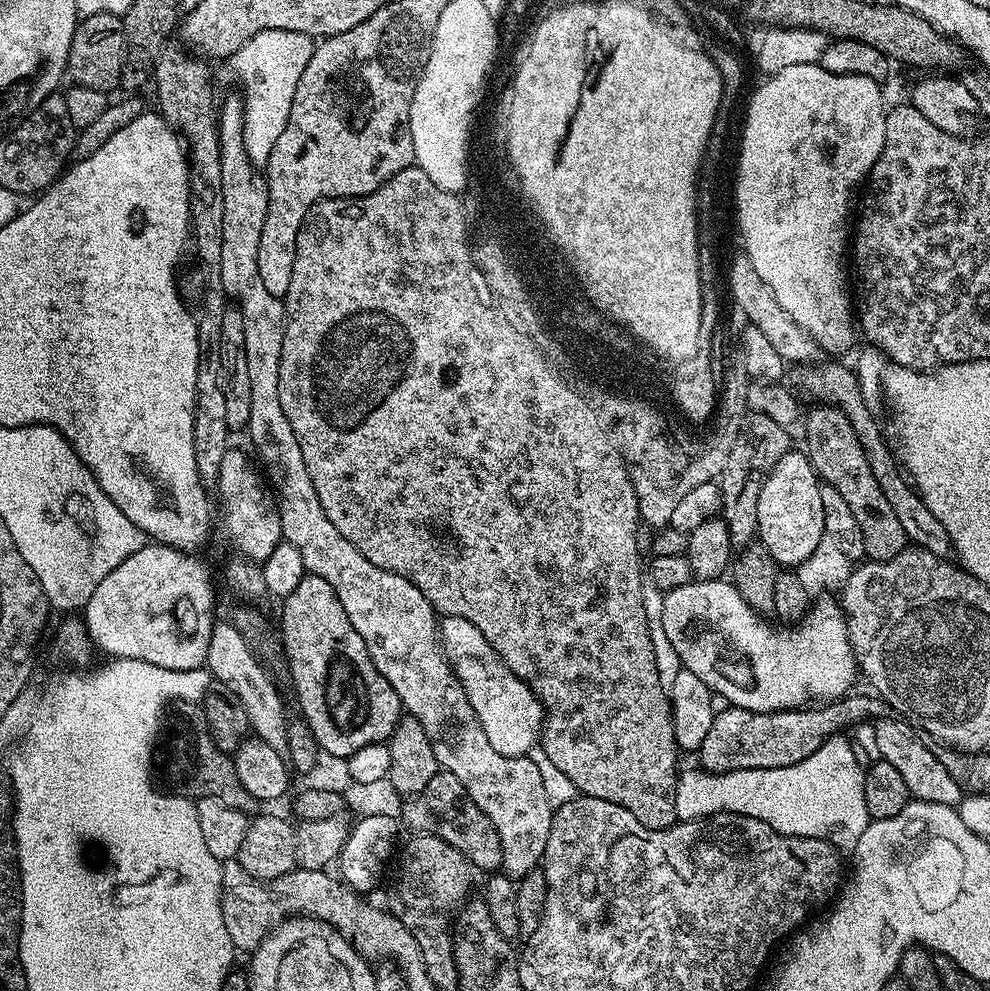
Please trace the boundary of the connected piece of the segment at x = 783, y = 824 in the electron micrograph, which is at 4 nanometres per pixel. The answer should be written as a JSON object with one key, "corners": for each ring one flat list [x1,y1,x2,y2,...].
{"corners":[[837,734,830,737,821,748,814,750,814,754,810,754,810,758,794,766,766,770,730,770,729,772,681,771,676,781,677,821,703,820,704,817,713,816,719,812,733,812,758,818,769,824,775,832,781,832,787,836,818,838,826,841,827,844,833,844,837,850,855,848,858,838,862,838,866,826,870,823,864,793,865,765,869,763,870,757,864,748,855,752,851,742,844,736,847,735]]}

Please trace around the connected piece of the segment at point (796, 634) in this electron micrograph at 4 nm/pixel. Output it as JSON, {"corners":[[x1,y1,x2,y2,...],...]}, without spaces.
{"corners":[[693,579,691,584,686,586,678,586,678,590,670,590,663,593,664,601,662,602,662,627,666,630,666,638,670,642,670,646,674,650,676,660,683,667,690,670,690,674,698,674,698,678,702,678,702,682,706,682,706,686,712,689,717,697,720,696,731,707,745,708,751,712,782,712,785,710,795,710,803,708,809,702,831,702,839,700,853,691,852,683,855,682,856,676,858,680,858,665,856,655,848,641,848,627,844,621,844,613,835,599,828,600,826,598,811,605,810,611,795,626,780,626,780,629,771,628,767,624,767,619,761,618,758,613,746,600,742,598,742,594,736,589,736,585,727,579,718,580,697,580]]}

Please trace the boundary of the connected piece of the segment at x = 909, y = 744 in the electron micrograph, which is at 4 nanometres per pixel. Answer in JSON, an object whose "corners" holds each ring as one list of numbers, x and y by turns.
{"corners":[[880,718,875,721,876,729,872,732,872,740,876,743,875,755,881,760,890,762,890,766,894,766,898,774,902,774,902,779,906,781,908,787,909,797,926,802,959,805,962,789,958,782,954,782,954,778,950,778,950,770,946,770,943,759,937,753,935,756,923,744,925,741,903,719,888,719]]}

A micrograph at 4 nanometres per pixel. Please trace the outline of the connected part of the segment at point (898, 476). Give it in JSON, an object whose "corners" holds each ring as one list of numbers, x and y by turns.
{"corners":[[828,364,824,368,824,372,806,373,804,388,813,396,813,401,832,404,835,408,841,408,848,415,866,450,868,461,874,470,874,478,878,478,878,486,882,486,882,494,886,494,886,502,890,502,890,507,894,509,894,515,898,517,902,530,906,530,909,541,915,547,926,549,930,554,941,558,947,557,952,552,950,534,946,534,946,526,942,526,942,522,938,522,938,518,934,518,934,514,930,514,930,506,926,506,926,502,920,497,919,492,906,479,905,473,898,467,893,453,892,456,888,453,888,448,884,445,884,438,880,434,880,426,872,417,873,409,864,403,855,371,851,367,843,368,840,364]]}

